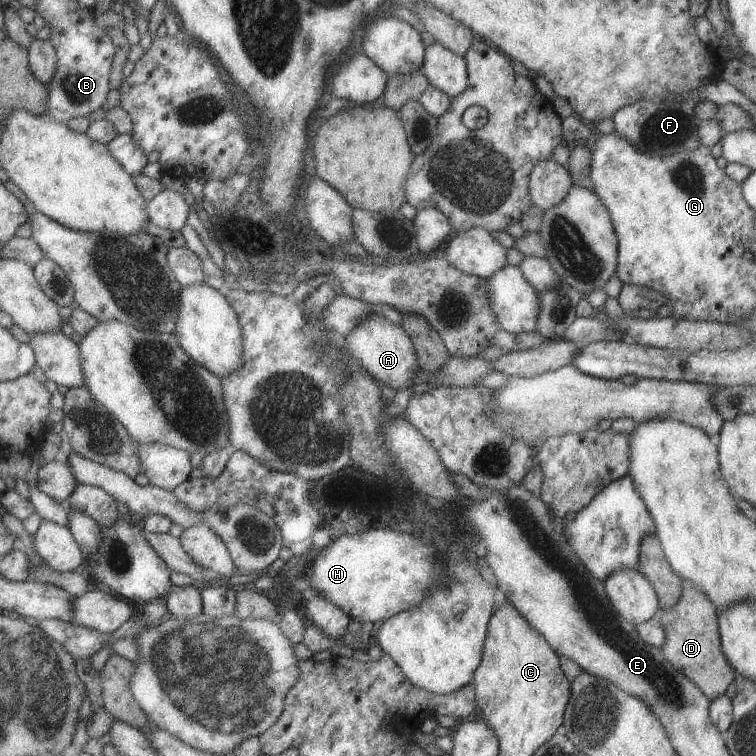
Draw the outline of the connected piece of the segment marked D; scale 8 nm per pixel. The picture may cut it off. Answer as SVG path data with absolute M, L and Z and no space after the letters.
M682 579L681 596L669 610L659 607L656 617L665 632L665 642L661 646L663 658L687 676L709 700L725 695L727 687L736 677L727 659L722 656L716 608L702 590L695 588L691 582Z

